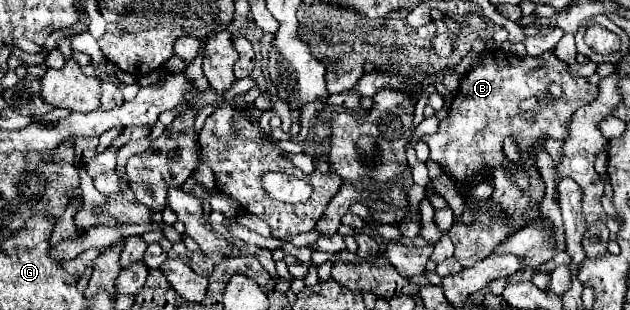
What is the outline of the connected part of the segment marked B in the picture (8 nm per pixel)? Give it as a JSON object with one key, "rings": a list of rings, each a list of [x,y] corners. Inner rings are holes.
{"rings":[[[500,49],[486,51],[478,57],[478,63],[462,77],[458,93],[448,109],[448,115],[440,121],[438,133],[422,137],[422,141],[430,147],[430,157],[444,169],[444,173],[448,177],[452,177],[458,185],[468,187],[468,185],[480,183],[486,177],[488,169],[492,171],[494,167],[500,167],[506,161],[506,155],[502,151],[502,143],[506,137],[512,137],[514,143],[518,143],[518,147],[522,147],[522,155],[526,155],[526,163],[536,165],[536,157],[538,157],[538,151],[544,149],[544,141],[546,139],[566,141],[572,113],[578,107],[592,103],[596,97],[598,97],[598,85],[590,85],[586,77],[572,77],[570,65],[566,61],[558,59],[552,51],[546,51],[538,57],[528,57],[528,55],[518,57],[514,53],[504,53]],[[554,83],[562,87],[562,97],[546,101],[546,97],[550,95],[548,87]],[[530,97],[540,97],[542,103],[540,103],[538,111],[522,111],[520,109],[520,103]]]}

